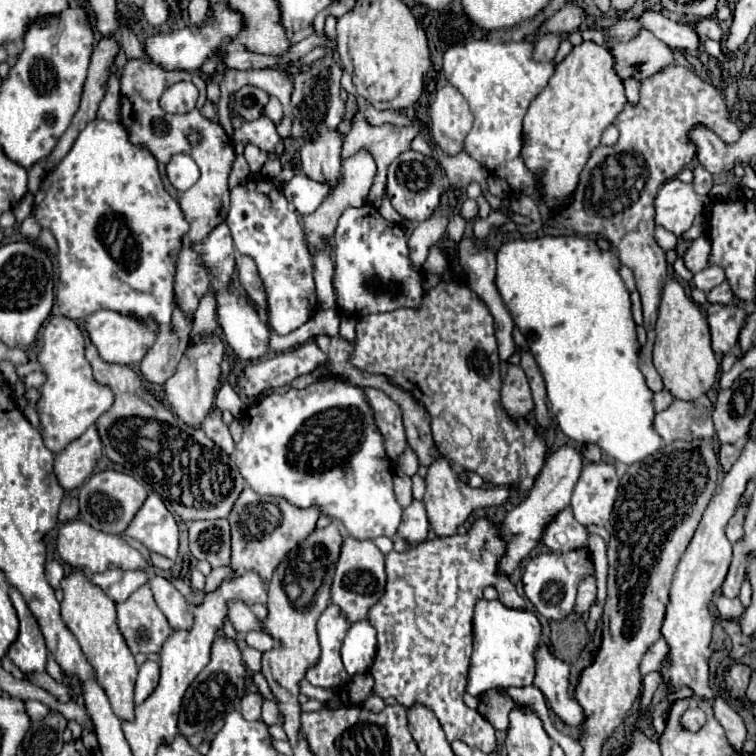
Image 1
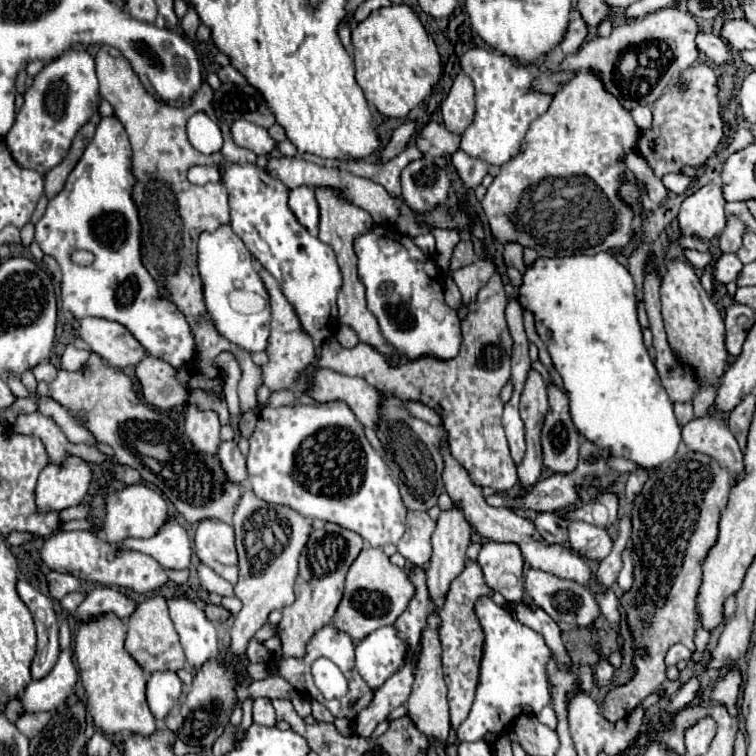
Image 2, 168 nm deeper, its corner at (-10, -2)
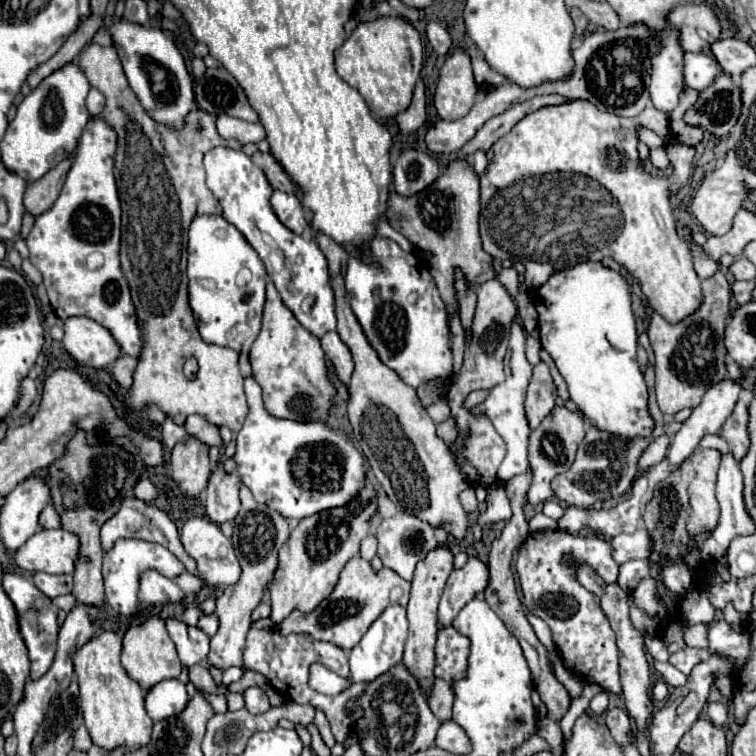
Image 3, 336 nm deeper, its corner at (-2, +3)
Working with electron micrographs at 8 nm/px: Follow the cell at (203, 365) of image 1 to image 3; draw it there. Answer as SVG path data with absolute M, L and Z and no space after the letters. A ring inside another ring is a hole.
M188 437L184 443L176 445L172 451L172 479L178 489L190 499L202 499L206 483L210 479L208 447L194 437Z

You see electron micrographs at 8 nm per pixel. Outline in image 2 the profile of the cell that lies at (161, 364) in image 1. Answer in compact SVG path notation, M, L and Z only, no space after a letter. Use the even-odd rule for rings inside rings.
M146 356L136 366L144 398L158 410L172 410L188 400L186 386L178 380L178 370L160 358Z

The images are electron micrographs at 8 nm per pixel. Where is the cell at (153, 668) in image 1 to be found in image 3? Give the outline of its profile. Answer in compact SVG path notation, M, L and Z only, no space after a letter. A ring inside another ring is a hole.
M166 679L154 685L146 695L146 711L152 721L170 719L182 713L182 707L188 703L188 693L184 683L178 679Z

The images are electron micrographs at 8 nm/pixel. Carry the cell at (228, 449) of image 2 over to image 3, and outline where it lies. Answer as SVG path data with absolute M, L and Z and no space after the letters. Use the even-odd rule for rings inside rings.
M222 465L214 467L208 489L206 489L206 515L212 523L222 525L222 523L232 523L234 517L238 515L240 499L238 499L238 489L242 481L236 473L224 473Z

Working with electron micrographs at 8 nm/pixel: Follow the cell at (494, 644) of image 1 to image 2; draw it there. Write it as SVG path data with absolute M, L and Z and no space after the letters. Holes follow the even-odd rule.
M490 596L476 602L476 616L484 628L484 656L480 668L480 682L468 717L456 731L460 742L484 739L487 733L502 736L508 733L512 720L520 714L536 716L550 704L550 684L546 684L546 664L552 660L546 640L540 632L526 628L514 620L508 608L498 606Z

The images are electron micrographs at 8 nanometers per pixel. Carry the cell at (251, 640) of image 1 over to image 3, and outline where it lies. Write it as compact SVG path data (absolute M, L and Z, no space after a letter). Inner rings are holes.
M354 557L346 563L346 567L340 573L340 581L330 593L328 599L324 599L314 611L302 613L302 611L292 611L282 623L280 623L280 633L290 635L290 633L306 633L314 641L326 641L334 643L344 651L350 651L354 645L360 643L362 635L368 631L370 623L378 619L378 615L388 607L388 605L402 605L406 607L408 603L408 593L410 593L410 583L398 577L390 569L380 569L380 573L374 573L370 563L364 561L362 557Z

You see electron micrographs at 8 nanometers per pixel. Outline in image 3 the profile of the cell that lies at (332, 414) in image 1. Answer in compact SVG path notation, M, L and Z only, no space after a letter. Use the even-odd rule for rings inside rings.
M254 377L244 379L244 393L250 413L236 435L234 461L242 483L258 503L266 503L286 519L304 519L356 497L366 481L366 461L344 431L328 423L300 423L268 415Z

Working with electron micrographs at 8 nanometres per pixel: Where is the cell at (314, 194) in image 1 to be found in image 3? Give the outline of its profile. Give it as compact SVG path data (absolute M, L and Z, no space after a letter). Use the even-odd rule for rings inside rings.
M274 191L270 197L270 205L272 211L276 213L276 217L296 235L302 235L306 231L306 217L304 217L304 209L300 205L300 199L292 193L284 193L284 191Z

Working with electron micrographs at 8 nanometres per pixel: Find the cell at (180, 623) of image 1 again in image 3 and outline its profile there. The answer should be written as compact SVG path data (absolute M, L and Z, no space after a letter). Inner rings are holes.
M168 619L166 629L176 645L182 665L190 667L190 665L196 665L206 659L210 637L204 635L198 627L188 627L178 619Z

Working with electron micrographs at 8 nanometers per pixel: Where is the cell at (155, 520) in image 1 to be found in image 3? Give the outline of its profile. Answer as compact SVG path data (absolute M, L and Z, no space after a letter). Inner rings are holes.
M118 539L116 545L104 553L104 565L102 565L102 577L104 577L104 589L106 589L106 603L118 611L120 615L136 615L138 611L138 587L144 571L158 571L168 579L176 579L186 571L186 567L170 553L166 547L158 543L148 543L140 539Z

